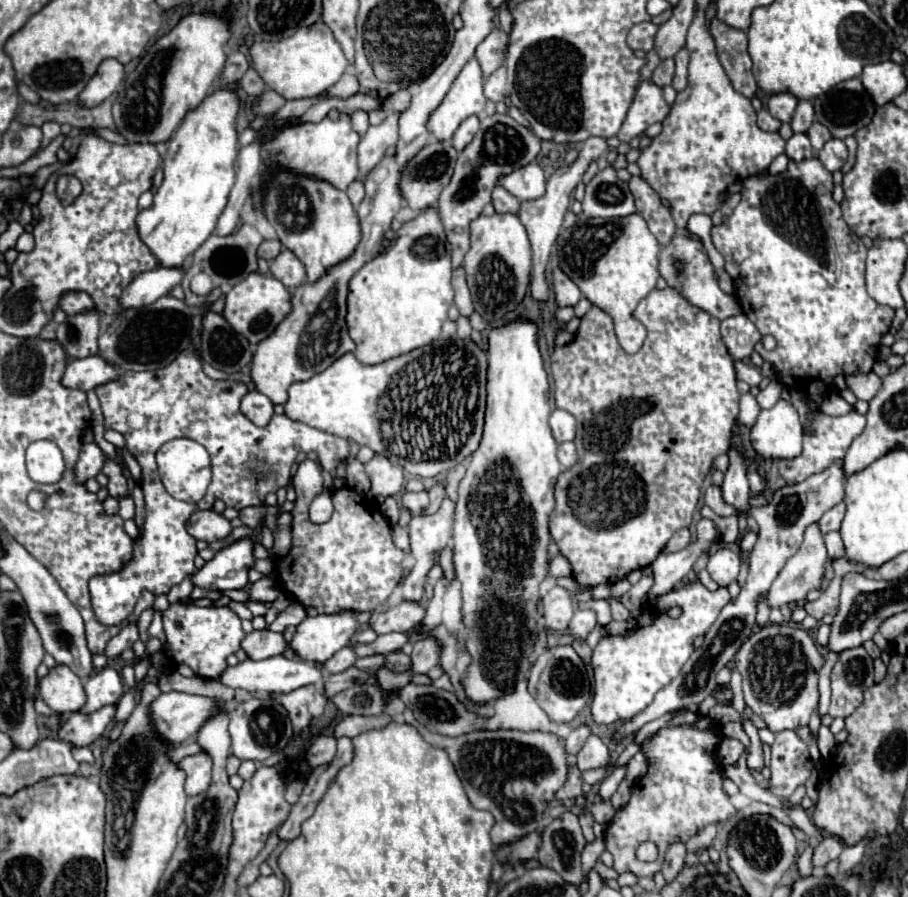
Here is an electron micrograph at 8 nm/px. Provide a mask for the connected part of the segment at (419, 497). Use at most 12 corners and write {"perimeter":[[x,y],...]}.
{"perimeter":[[426,491],[404,493],[402,507],[412,515],[424,515]]}

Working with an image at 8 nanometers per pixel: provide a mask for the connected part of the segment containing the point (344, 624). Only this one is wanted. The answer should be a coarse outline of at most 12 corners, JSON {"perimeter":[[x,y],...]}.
{"perimeter":[[358,611],[306,617],[292,639],[304,661],[328,661],[360,629]]}

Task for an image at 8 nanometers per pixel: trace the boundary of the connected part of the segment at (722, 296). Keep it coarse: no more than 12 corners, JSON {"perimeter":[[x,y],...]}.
{"perimeter":[[676,235],[660,275],[720,321],[742,313],[718,287],[700,241]]}

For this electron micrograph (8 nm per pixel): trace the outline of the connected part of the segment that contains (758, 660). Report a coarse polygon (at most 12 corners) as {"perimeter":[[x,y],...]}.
{"perimeter":[[766,625],[736,653],[746,705],[772,733],[818,709],[808,631]]}

